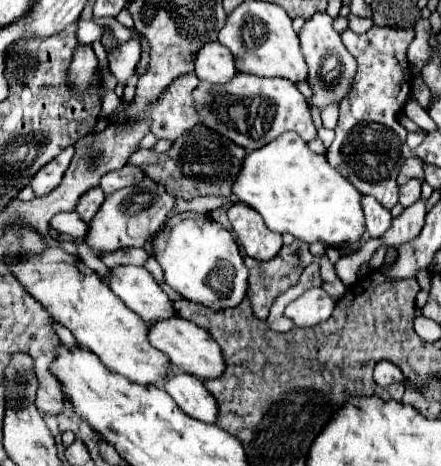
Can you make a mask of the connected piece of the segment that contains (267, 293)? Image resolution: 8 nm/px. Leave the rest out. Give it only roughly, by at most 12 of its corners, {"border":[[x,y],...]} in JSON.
{"border":[[294,243],[266,263],[244,257],[248,299],[266,321],[274,299],[318,261]]}

